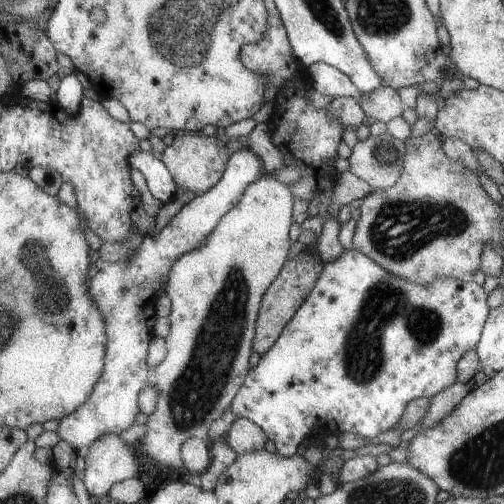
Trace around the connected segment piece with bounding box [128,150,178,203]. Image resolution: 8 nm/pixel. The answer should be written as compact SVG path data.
M139 150L128 158L128 163L141 172L153 198L167 203L175 197L178 188L160 156Z

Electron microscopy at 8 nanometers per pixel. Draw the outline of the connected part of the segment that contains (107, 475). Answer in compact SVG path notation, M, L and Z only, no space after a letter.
M105 433L95 438L87 447L88 451L84 457L83 486L85 486L91 499L107 494L107 491L123 479L142 475L143 469L135 459L139 456L134 445L127 445L118 434Z

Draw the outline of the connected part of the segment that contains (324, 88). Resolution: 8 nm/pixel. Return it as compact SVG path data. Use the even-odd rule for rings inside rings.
M315 61L308 66L308 73L310 86L323 96L330 96L332 99L349 98L353 102L358 97L358 90L349 77L333 65Z

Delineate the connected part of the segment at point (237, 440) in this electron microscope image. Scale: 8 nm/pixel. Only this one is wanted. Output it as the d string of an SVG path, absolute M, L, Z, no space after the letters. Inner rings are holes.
M236 418L229 427L225 442L236 455L246 452L260 451L270 446L265 433L250 420Z

